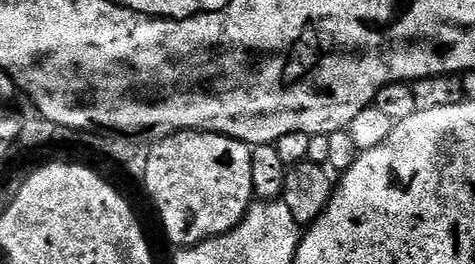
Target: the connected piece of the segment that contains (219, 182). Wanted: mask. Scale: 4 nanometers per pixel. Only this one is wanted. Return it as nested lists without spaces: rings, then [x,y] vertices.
[[[190,130],[185,136],[160,144],[152,154],[152,159],[146,160],[142,169],[144,188],[152,199],[151,207],[154,212],[164,212],[164,218],[158,222],[159,227],[168,224],[168,228],[172,228],[172,224],[176,224],[180,216],[184,216],[184,224],[188,224],[188,220],[196,220],[196,228],[204,228],[204,232],[172,232],[172,236],[176,236],[176,240],[184,236],[184,240],[194,240],[199,244],[201,240],[228,232],[240,223],[254,200],[251,180],[252,151],[247,143],[235,140],[232,136],[203,130]]]

